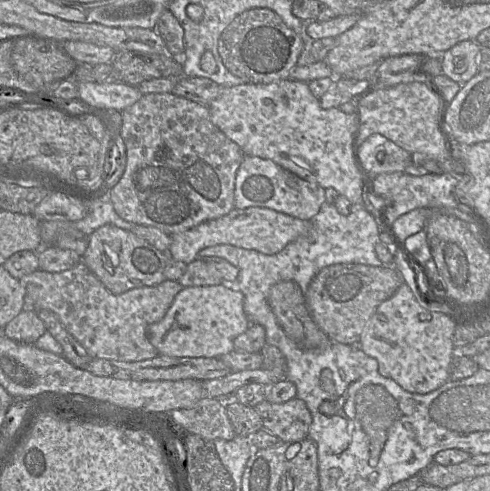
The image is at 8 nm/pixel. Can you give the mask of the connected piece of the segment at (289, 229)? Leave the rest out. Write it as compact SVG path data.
M234 208L220 218L209 220L189 230L172 234L172 242L167 254L169 259L190 264L197 258L199 251L202 249L220 244L229 244L273 255L283 250L290 242L311 233L311 229L311 221L301 220L269 208Z

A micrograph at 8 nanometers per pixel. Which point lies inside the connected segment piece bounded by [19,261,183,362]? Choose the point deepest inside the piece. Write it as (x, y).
(109, 326)

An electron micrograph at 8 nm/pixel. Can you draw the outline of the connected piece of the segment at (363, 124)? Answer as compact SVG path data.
M413 81L400 83L387 88L368 90L363 97L357 97L357 115L359 118L358 142L361 144L373 134L381 134L387 139L411 153L421 153L442 166L443 173L451 173L459 181L464 174L464 166L452 157L449 141L440 129L440 100L430 83Z

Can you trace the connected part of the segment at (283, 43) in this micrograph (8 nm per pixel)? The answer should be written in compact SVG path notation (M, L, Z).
M268 8L242 12L224 29L218 40L218 52L225 67L249 84L269 84L288 78L302 51L300 36Z

